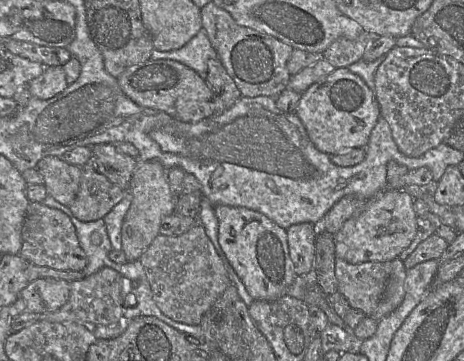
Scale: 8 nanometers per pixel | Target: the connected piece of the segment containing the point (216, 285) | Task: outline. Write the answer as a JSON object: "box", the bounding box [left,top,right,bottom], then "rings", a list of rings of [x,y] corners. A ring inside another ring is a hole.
{"box":[139,221,231,325],"rings":[[[199,221],[178,236],[159,234],[139,261],[158,308],[172,320],[187,325],[199,325],[203,315],[231,283],[222,260]]]}

